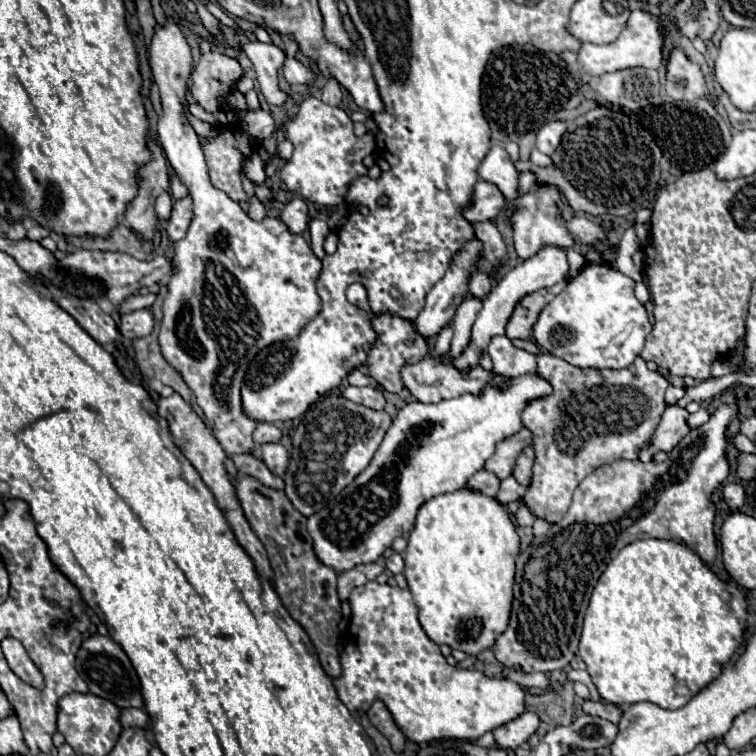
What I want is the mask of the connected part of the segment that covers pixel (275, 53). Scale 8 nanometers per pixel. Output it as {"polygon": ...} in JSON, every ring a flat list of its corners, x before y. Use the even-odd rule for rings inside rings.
{"polygon":[[246,42,242,44,242,50,254,64,256,78,266,102,274,106,282,106,286,102,286,92,280,90,278,86,278,70,282,68,286,54,278,46,262,44,262,42]]}

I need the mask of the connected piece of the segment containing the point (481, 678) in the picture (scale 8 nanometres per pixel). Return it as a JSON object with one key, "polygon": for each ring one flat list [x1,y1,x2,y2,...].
{"polygon":[[368,582,352,590,352,620,348,632,348,644,340,654,342,678,334,680,340,700,344,706,359,717,368,711,372,702,380,698,392,712,396,724,404,730,406,738,412,742,430,742,440,738,458,740,478,740,482,734,518,718,526,710,524,688,510,678,488,678,476,670,458,670,446,662,438,644,434,644,418,622,418,608,412,594,402,588,392,588,388,584]]}

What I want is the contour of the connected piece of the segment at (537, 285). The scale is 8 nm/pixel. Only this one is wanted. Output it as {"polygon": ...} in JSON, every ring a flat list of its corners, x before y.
{"polygon":[[544,246,538,254,534,254,532,258,524,260,524,262,518,262,512,270,508,270,500,280,498,284,492,288,492,292,484,298,484,306,482,310,478,312,478,318,472,326,472,338,470,338,470,344,468,348,464,350,464,354,456,360,456,366,462,368,462,370,468,370,470,366,478,364,478,356,482,350,488,348,488,342,494,338,494,336,500,336,506,332,506,324,508,324,508,318,514,310,514,306,518,304,520,298,524,298,526,294,530,292,536,292,536,290,542,290,542,288,548,288,548,286,554,286,558,284,560,280,564,280,564,276,568,274,568,260,566,260,566,252,564,248,560,246]]}

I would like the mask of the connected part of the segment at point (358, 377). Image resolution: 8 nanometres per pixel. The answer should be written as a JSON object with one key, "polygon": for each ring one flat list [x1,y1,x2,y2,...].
{"polygon":[[356,368,356,370,350,370,350,374,348,374,348,384,352,384,352,386,368,386,370,384,370,378,360,370,360,368]]}

